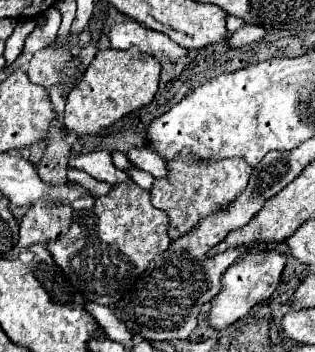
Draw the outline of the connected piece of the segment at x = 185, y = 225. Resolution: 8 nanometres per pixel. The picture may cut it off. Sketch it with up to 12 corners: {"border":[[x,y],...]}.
{"border":[[242,159],[166,161],[150,199],[168,215],[170,239],[192,231],[240,195]]}

